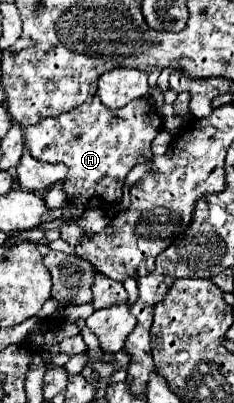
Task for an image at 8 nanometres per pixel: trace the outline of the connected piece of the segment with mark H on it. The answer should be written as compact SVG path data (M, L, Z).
M91 97L85 103L81 103L77 109L63 113L59 117L47 117L41 119L37 125L31 125L25 129L25 147L29 153L47 163L65 163L69 167L67 179L63 181L63 187L67 191L67 205L63 207L63 217L77 217L75 207L79 211L85 211L87 207L97 207L101 201L115 203L121 199L121 187L125 183L127 173L137 165L151 157L151 141L157 137L161 129L161 117L157 109L147 99L135 99L127 103L121 109L109 109L99 101L99 97Z

